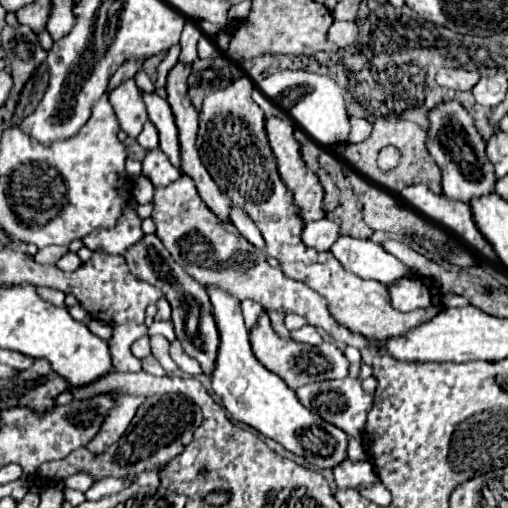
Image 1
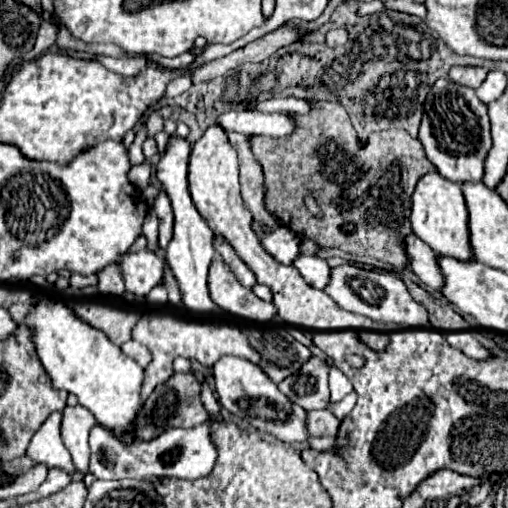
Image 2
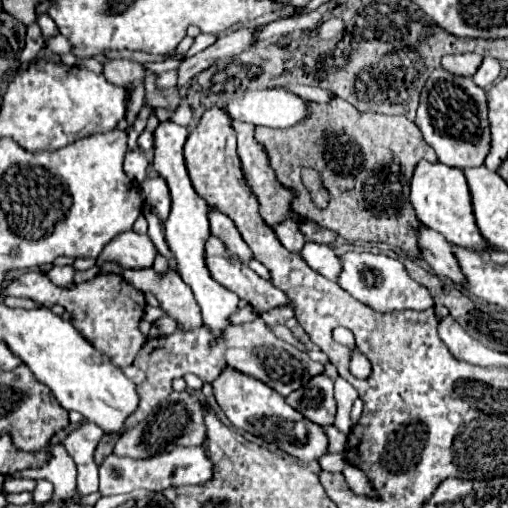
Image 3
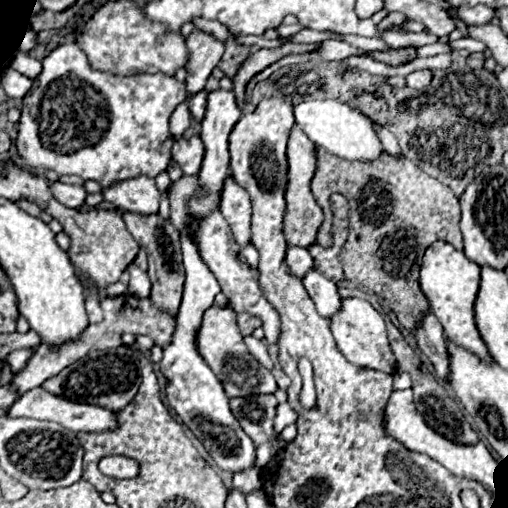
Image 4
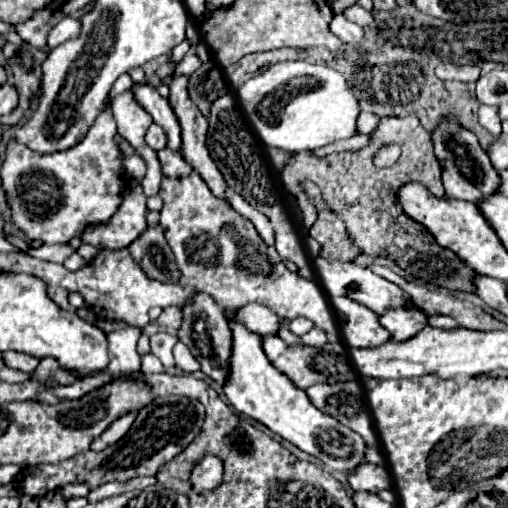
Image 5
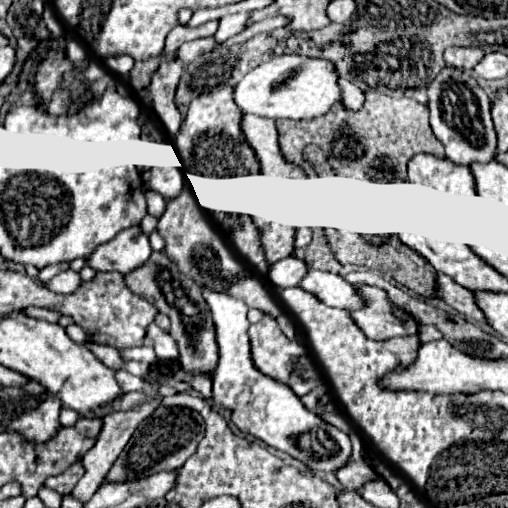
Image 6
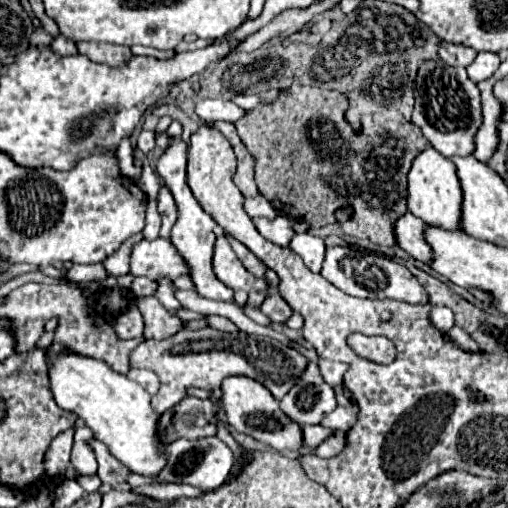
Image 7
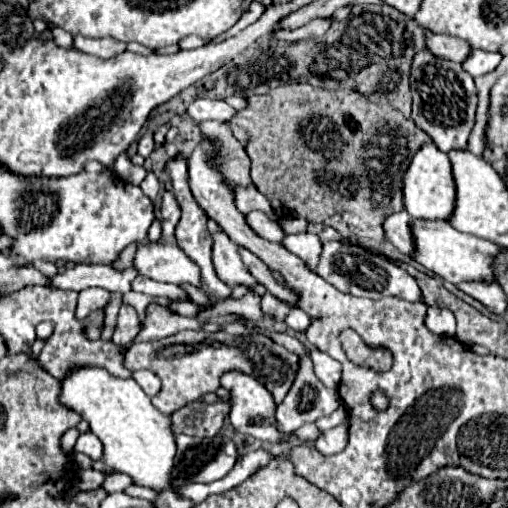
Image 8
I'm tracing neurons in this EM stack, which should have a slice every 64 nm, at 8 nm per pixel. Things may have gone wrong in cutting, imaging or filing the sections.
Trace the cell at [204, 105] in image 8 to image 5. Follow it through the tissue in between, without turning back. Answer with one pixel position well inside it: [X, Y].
[298, 106]

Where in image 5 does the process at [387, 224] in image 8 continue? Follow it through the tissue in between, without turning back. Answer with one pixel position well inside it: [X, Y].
[494, 292]

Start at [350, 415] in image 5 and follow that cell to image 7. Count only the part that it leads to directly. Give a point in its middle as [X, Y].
[311, 402]

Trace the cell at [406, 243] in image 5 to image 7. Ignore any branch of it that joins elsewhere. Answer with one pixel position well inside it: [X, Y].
[310, 162]

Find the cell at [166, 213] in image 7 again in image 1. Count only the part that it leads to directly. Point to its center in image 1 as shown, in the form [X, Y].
[160, 172]

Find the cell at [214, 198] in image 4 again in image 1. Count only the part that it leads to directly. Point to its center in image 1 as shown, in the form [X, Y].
[160, 113]

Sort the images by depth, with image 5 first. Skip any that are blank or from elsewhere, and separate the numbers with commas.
5, 1, 6, 4, 3, 2, 7, 8

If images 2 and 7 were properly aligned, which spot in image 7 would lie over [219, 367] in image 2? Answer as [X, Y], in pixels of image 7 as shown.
[223, 387]

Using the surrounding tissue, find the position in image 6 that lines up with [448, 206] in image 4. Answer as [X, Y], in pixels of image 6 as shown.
[412, 116]

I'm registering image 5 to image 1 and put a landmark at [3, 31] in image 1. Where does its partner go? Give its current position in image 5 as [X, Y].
[0, 41]

